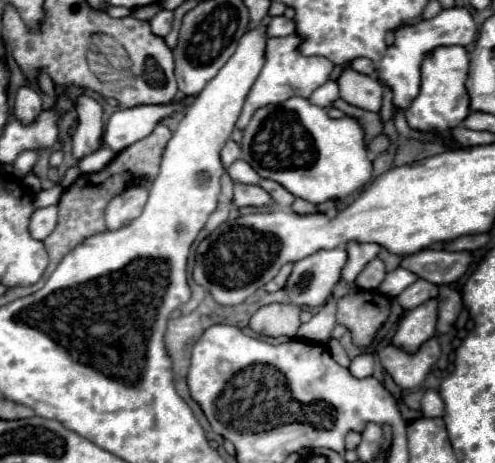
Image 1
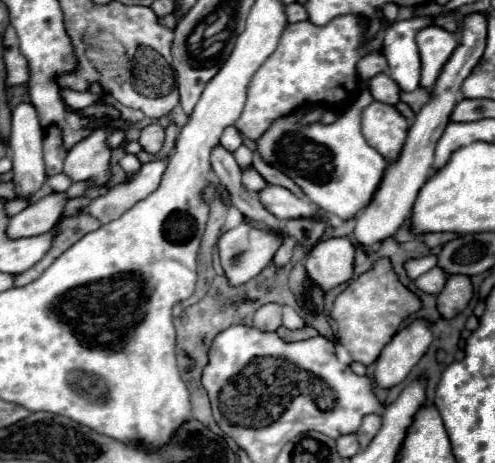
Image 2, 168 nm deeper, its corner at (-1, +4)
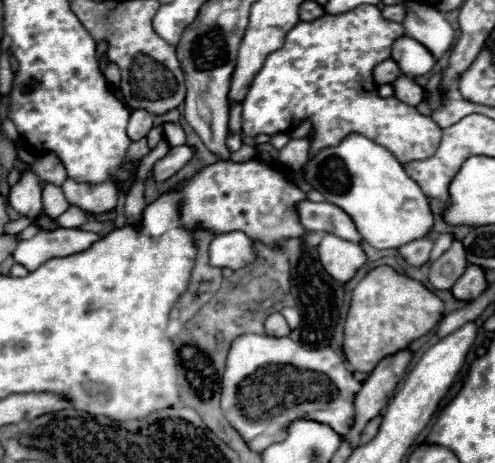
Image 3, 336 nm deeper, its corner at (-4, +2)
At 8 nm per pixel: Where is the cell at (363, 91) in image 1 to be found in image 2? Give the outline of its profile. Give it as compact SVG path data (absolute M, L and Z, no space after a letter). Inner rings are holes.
M377 74L373 80L369 80L369 84L363 84L363 88L367 88L375 100L383 102L383 104L397 104L399 102L399 88L397 82L393 78L389 78L387 74Z

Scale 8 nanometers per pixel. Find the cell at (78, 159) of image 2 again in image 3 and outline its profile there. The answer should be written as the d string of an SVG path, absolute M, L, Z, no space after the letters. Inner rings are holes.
M66 178L62 184L62 190L70 204L80 206L82 210L88 210L90 214L112 210L118 198L118 186L114 180L88 184L88 182L76 182L72 178Z

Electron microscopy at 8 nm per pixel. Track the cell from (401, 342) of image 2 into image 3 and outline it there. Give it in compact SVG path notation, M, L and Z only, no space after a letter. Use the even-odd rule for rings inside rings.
M408 348L392 356L386 356L384 360L380 360L380 364L372 370L368 380L362 384L362 390L354 400L354 424L350 434L346 436L354 446L358 446L360 430L386 408L392 392L396 390L398 382L404 378L410 366L412 356L414 356L412 350Z

